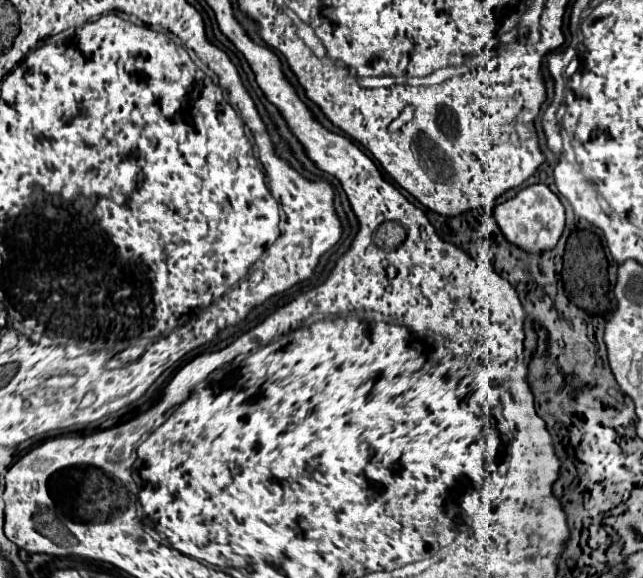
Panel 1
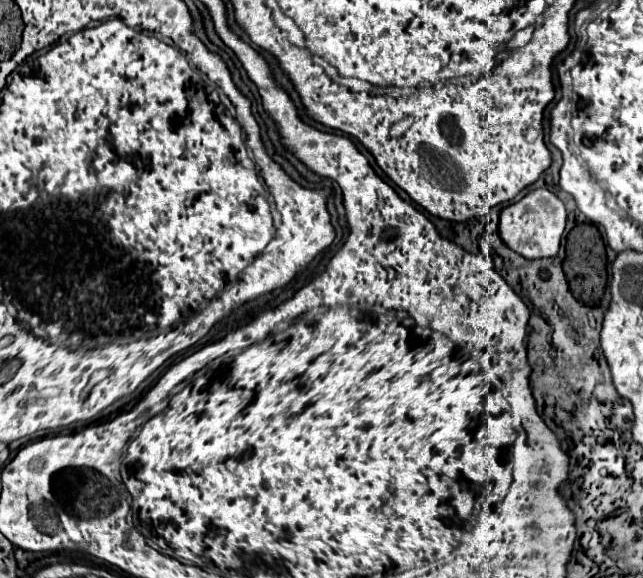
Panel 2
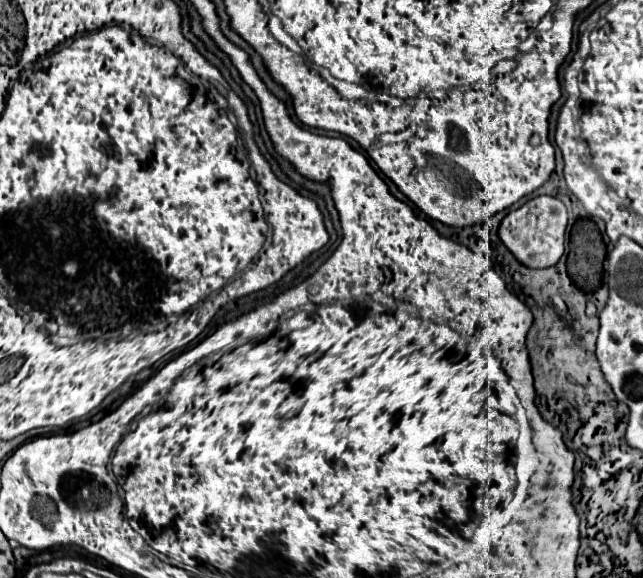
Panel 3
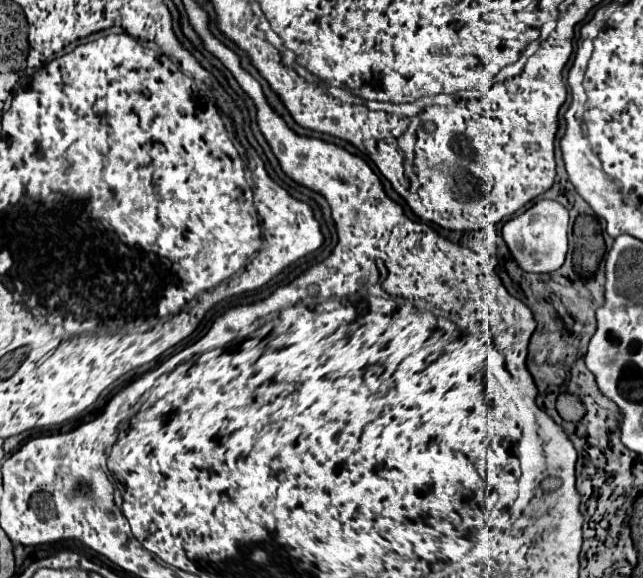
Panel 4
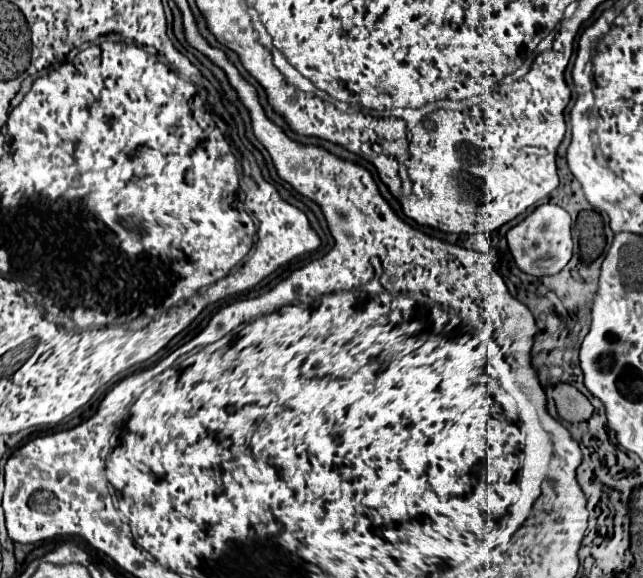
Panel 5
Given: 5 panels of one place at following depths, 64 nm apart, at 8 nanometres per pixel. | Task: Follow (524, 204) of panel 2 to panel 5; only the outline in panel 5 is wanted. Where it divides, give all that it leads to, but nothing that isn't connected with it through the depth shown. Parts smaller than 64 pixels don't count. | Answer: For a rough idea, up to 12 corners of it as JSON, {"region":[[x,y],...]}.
{"region":[[538,206],[508,236],[518,268],[558,274],[572,258],[570,214]]}

